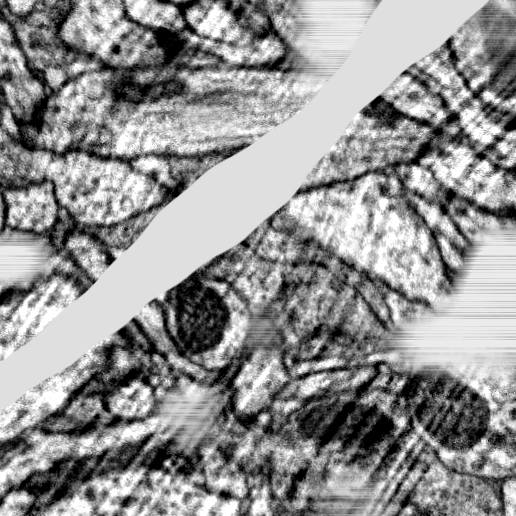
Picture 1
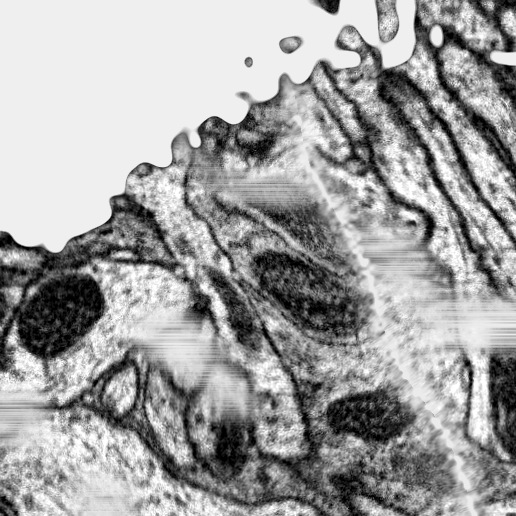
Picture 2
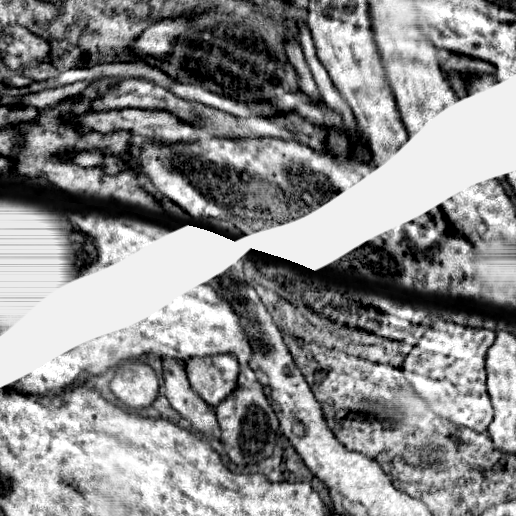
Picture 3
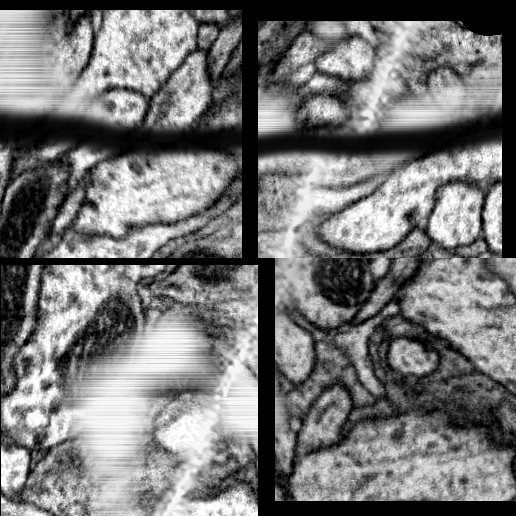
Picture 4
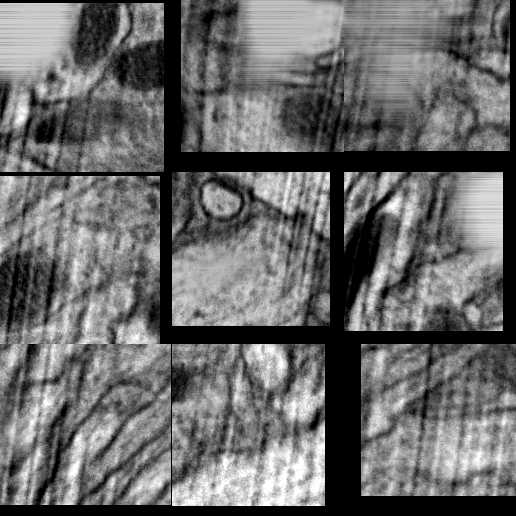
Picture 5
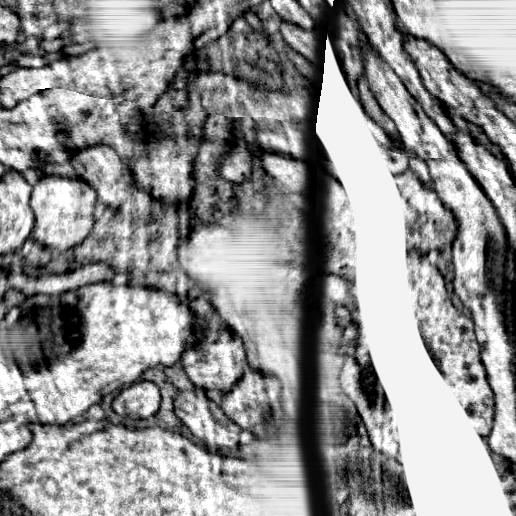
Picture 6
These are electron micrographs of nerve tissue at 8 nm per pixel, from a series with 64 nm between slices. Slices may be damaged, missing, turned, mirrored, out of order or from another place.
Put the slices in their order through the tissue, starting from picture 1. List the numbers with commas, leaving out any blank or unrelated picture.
1, 4, 5, 6, 2, 3

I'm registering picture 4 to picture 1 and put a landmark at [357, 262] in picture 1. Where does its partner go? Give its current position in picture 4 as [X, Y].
[183, 220]

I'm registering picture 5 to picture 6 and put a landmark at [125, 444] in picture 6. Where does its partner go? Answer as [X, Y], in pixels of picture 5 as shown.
[237, 244]

